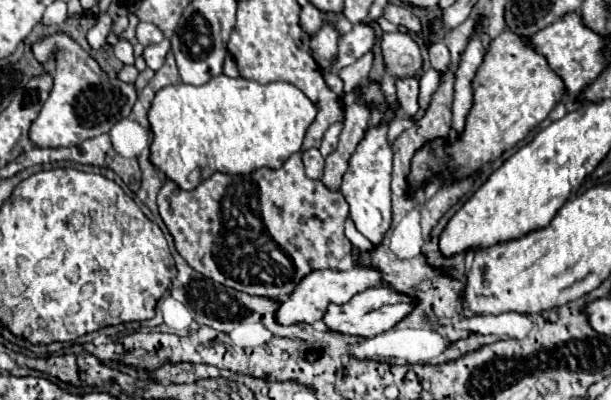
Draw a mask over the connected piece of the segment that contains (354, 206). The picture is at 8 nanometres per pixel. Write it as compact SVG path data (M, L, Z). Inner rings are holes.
M364 83L360 89L362 89L360 91L362 101L372 103L374 109L372 109L372 117L370 117L370 129L368 129L368 133L364 135L364 139L360 141L356 153L350 159L350 165L348 165L348 171L344 175L340 191L342 191L342 195L346 197L346 201L350 205L350 219L354 221L356 229L366 239L370 239L370 243L374 247L378 247L382 243L382 239L384 239L384 233L388 231L392 223L390 188L392 178L392 147L386 141L386 129L388 129L388 125L380 125L382 115L388 111L388 115L392 117L392 113L384 105L384 97L380 93L380 85L378 83Z

